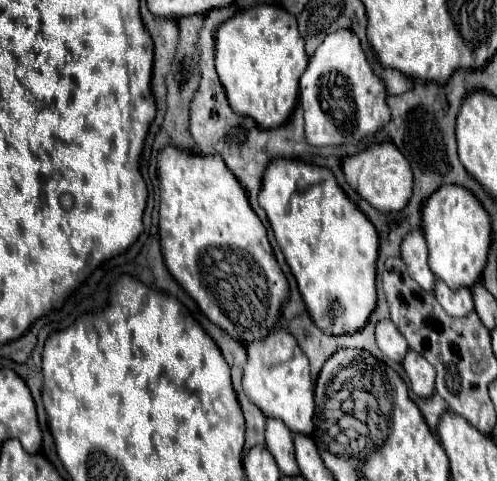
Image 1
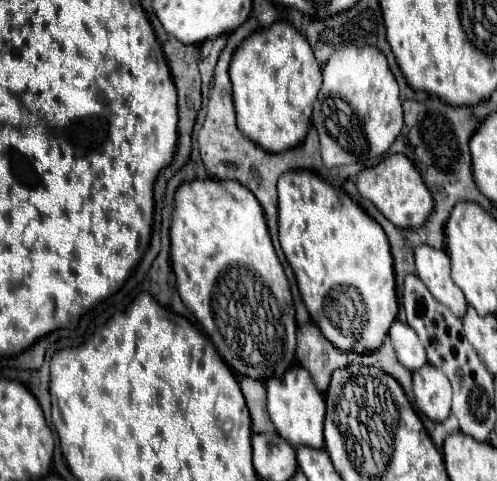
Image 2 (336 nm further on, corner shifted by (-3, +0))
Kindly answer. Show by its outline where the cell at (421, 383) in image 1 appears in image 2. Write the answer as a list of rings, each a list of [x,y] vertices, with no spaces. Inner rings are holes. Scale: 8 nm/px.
[[[424,365],[412,373],[414,377],[414,397],[420,411],[430,421],[444,421],[450,415],[452,389],[446,375],[434,365]]]

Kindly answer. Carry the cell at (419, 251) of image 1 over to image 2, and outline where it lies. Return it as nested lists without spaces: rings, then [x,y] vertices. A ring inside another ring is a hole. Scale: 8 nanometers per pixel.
[[[420,245],[414,253],[416,259],[416,273],[422,279],[422,283],[428,287],[428,291],[444,303],[456,317],[462,319],[466,313],[466,297],[458,289],[458,285],[450,277],[450,257],[444,249],[430,249],[426,245]]]

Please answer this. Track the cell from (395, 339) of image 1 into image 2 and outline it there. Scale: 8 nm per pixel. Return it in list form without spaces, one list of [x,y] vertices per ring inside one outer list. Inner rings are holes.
[[[394,321],[394,325],[390,327],[390,339],[398,353],[398,359],[402,361],[402,365],[406,365],[406,369],[418,371],[422,365],[428,363],[426,351],[422,347],[418,335],[408,325]]]

